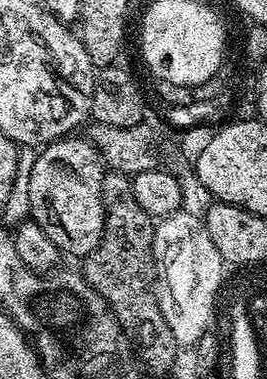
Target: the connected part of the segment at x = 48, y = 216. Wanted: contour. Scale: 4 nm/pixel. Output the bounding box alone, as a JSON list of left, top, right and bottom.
[29,136,105,260]

